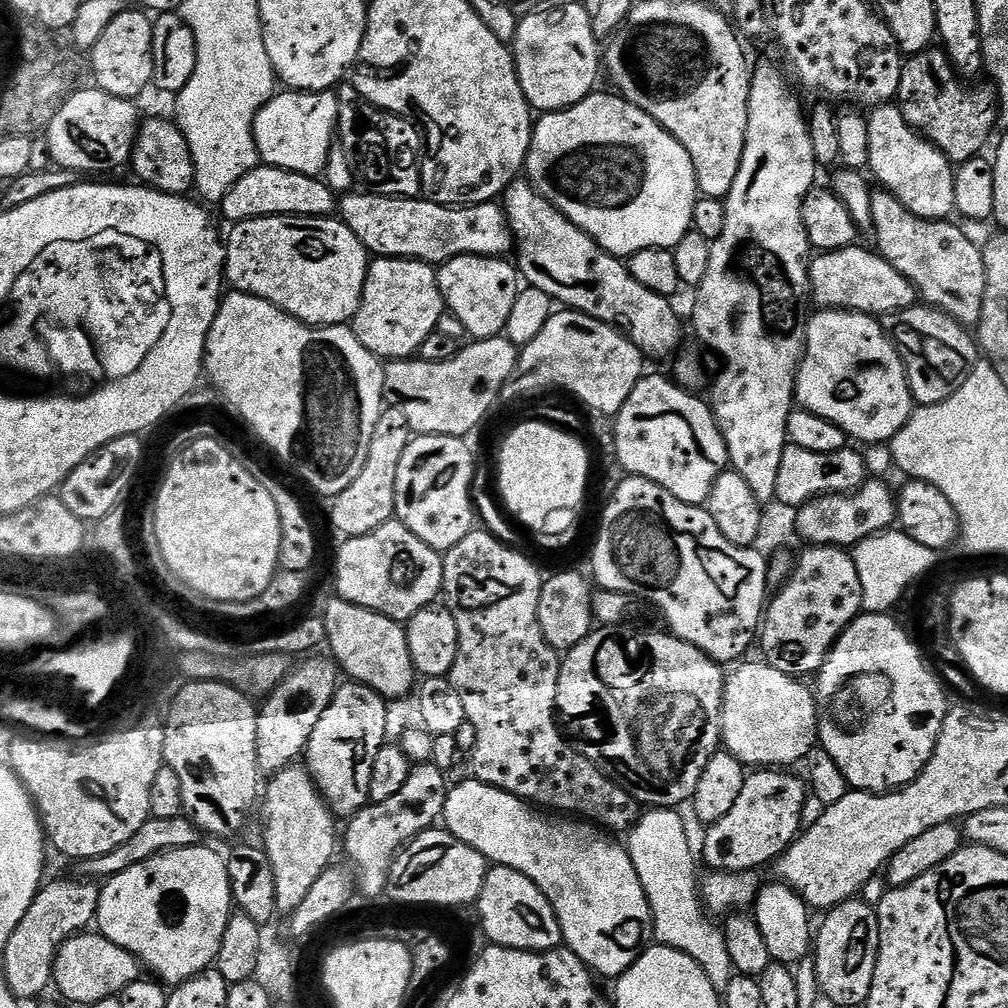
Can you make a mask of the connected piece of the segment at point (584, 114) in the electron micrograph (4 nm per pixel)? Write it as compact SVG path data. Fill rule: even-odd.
M593 94L587 96L582 102L578 102L572 108L564 108L561 112L545 112L535 121L532 129L532 145L528 151L528 163L526 165L526 179L529 184L533 184L541 194L547 198L554 207L574 226L578 226L596 245L604 248L612 256L627 258L635 254L638 250L650 250L651 248L667 248L669 250L676 247L678 242L692 228L692 215L694 206L698 199L698 189L696 187L696 175L694 174L694 162L690 162L690 154L678 141L663 128L650 114L646 114L638 106L634 106L619 94L612 96L599 96Z

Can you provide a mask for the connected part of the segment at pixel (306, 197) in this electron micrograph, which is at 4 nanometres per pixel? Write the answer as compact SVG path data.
M257 166L238 182L234 190L226 194L222 209L228 222L253 220L259 216L327 216L331 217L338 208L338 196L323 179L291 172L285 168Z

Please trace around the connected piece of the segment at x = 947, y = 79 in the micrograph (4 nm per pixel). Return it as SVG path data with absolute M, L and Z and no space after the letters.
M933 46L916 56L909 56L903 61L901 84L898 95L898 107L906 122L924 139L929 140L935 148L953 165L959 166L981 155L984 147L993 139L992 131L998 125L998 96L991 87L981 92L968 92L963 79L957 75L948 55L939 47Z

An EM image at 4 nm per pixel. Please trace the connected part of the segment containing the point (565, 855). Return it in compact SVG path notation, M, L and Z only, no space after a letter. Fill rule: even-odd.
M475 778L467 779L457 788L456 785L449 787L442 817L446 831L454 838L466 842L466 846L478 850L493 865L513 868L526 874L526 878L530 878L530 882L534 882L534 886L538 886L538 890L542 890L550 902L568 951L578 954L578 958L582 958L585 966L591 968L597 977L619 978L627 968L634 966L636 959L649 947L654 933L652 911L627 847L623 843L615 844L611 835L591 823L577 822L572 818L547 820L539 816L544 814L533 805L519 800L514 794L498 790Z

